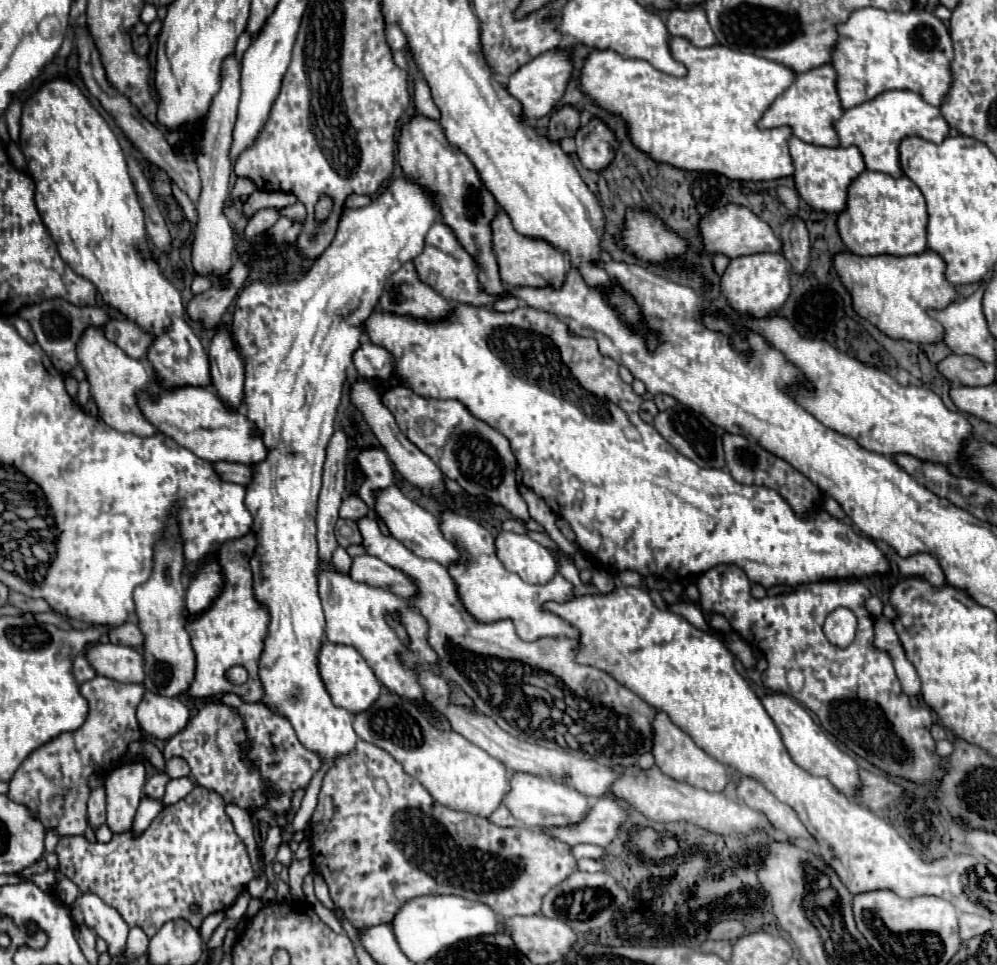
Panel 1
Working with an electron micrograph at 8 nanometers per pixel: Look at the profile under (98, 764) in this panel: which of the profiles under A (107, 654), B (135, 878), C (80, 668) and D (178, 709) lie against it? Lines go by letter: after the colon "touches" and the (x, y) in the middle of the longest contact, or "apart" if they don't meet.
A: touches (116, 680)
B: touches (72, 835)
C: touches (88, 680)
D: touches (136, 716)

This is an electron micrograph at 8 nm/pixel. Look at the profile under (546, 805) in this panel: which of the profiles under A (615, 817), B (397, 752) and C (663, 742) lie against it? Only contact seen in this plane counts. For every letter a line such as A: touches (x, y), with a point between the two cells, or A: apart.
A: touches (569, 823)
B: touches (507, 789)
C: apart

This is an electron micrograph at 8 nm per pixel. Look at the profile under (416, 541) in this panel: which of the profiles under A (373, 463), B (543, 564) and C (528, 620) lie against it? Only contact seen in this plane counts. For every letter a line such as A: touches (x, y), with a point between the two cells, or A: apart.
A: touches (377, 493)
B: apart
C: touches (448, 541)

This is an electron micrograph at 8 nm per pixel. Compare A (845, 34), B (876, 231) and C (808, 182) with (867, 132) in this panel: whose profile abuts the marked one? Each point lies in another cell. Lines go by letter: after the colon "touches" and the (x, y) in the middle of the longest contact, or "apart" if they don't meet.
A: touches (895, 89)
B: touches (885, 173)
C: touches (860, 153)

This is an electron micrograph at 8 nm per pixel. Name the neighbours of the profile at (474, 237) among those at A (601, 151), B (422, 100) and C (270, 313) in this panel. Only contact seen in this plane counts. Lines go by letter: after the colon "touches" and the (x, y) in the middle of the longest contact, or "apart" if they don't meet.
A: apart
B: touches (428, 116)
C: touches (428, 189)

